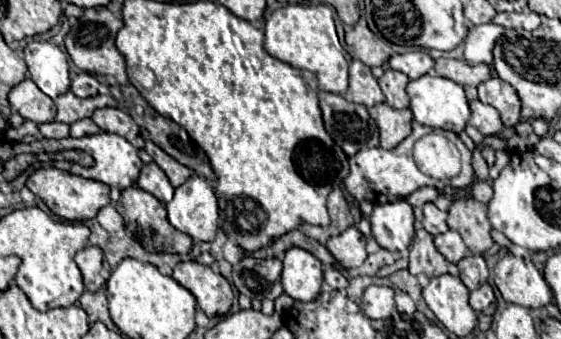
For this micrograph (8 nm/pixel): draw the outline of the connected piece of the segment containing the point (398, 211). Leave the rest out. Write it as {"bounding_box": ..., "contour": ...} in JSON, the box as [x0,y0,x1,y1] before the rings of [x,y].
{"bounding_box":[370,199,414,251],"contour":[[[404,199],[374,205],[370,225],[372,237],[388,251],[406,251],[414,239],[414,213]]]}

